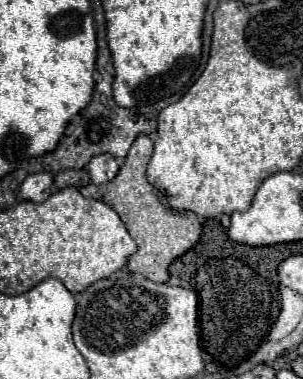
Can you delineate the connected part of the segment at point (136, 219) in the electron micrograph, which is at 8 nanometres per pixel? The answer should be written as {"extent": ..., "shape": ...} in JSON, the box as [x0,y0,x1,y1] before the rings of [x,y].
{"extent":[81,135,201,283],"shape":[[[139,135],[133,141],[125,157],[125,165],[119,169],[117,177],[103,185],[89,183],[81,189],[81,193],[85,197],[93,197],[111,205],[119,213],[129,235],[137,241],[137,253],[129,257],[129,269],[133,273],[145,275],[147,279],[155,283],[165,283],[169,281],[169,273],[167,273],[169,263],[177,259],[179,255],[187,253],[199,241],[201,223],[193,211],[171,209],[159,199],[161,193],[147,181],[147,175],[145,175],[145,167],[151,155],[153,155],[153,141],[149,139],[149,135]]]}

